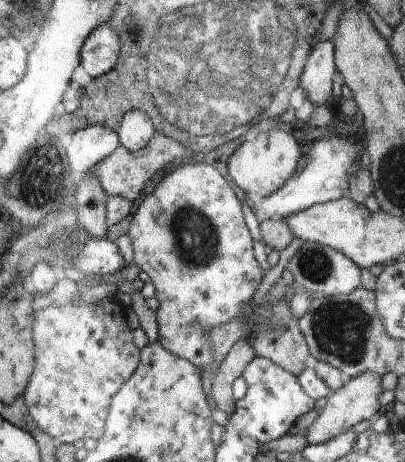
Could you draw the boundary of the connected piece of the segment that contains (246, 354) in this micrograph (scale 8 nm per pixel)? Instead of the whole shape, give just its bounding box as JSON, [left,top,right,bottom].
[212,333,257,415]

